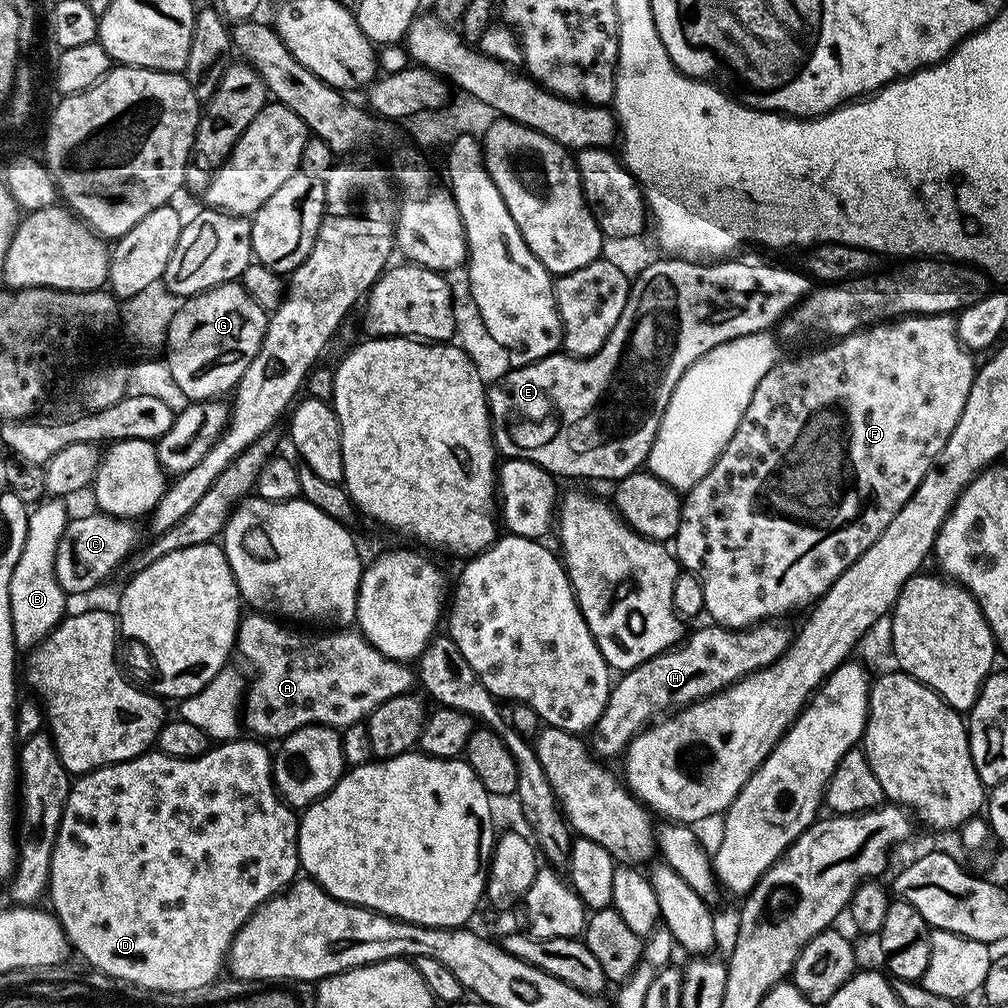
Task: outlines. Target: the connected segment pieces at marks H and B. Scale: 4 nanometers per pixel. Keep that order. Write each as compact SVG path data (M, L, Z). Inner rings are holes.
M783 619L761 620L750 628L726 628L715 622L683 637L680 643L634 666L611 685L605 709L591 729L595 755L619 757L649 724L673 710L684 708L763 668L769 668L792 645L794 628Z
M48 498L37 503L28 514L26 542L22 546L22 554L18 554L18 562L10 574L8 587L12 637L20 650L35 648L55 630L66 615L66 593L62 586L58 586L58 578L54 574L54 554L58 554L58 542L70 519L70 513L64 509L64 504L63 499Z

